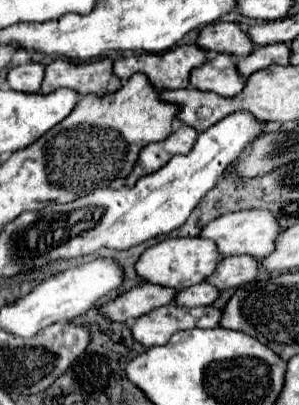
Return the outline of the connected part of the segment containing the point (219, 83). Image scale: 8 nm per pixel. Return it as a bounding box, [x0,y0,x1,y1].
[189,54,247,96]

